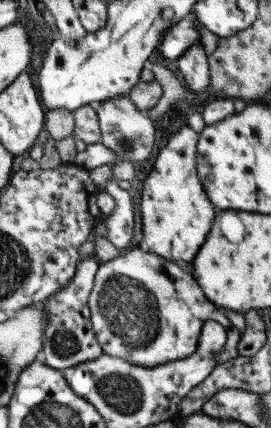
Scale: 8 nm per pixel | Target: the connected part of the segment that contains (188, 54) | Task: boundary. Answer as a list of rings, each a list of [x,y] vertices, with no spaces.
[[[202,43],[190,45],[177,60],[178,70],[191,90],[200,94],[210,86],[209,59]]]

